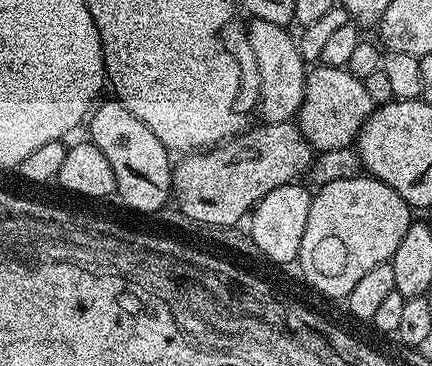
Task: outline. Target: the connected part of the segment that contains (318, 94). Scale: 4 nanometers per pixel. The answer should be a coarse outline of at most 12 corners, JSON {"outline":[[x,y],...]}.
{"outline":[[317,64],[298,124],[313,150],[349,148],[374,108],[363,81]]}

